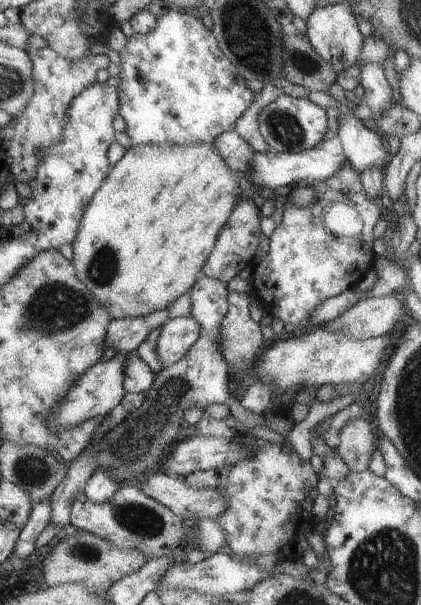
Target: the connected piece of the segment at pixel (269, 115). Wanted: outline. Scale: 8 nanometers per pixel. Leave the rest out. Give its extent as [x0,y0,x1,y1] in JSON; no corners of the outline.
[258,95,328,153]

